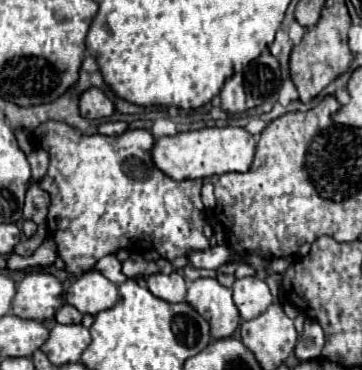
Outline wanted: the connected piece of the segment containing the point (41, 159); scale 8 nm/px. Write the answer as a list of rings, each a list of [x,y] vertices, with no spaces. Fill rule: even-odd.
[[[37,148],[33,150],[29,156],[27,156],[29,164],[31,164],[31,180],[39,180],[47,174],[47,168],[49,168],[49,154],[43,150],[43,148]]]

